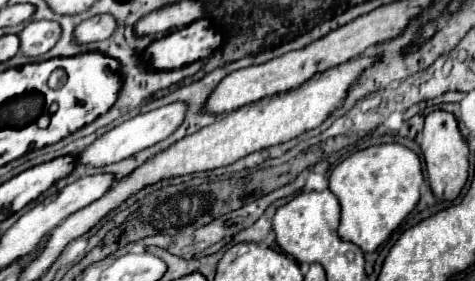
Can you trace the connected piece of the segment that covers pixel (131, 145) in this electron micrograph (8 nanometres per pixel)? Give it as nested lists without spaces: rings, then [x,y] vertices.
[[[172,103],[172,105],[166,105],[166,107],[160,107],[160,109],[154,109],[150,113],[142,113],[142,115],[136,115],[128,121],[124,121],[122,125],[110,129],[108,133],[104,133],[102,137],[98,137],[94,143],[90,143],[84,151],[80,151],[76,155],[76,165],[90,165],[90,167],[106,167],[106,165],[112,165],[112,163],[118,163],[146,147],[152,147],[154,143],[166,139],[166,135],[172,135],[178,127],[178,123],[182,123],[186,115],[186,103]]]

